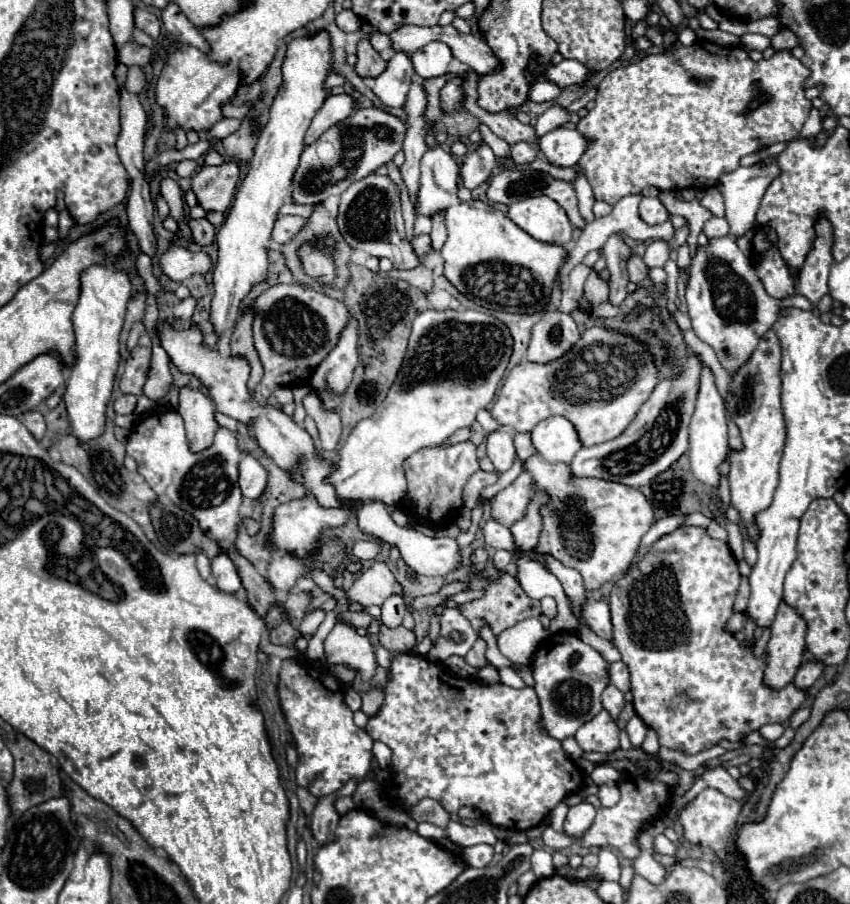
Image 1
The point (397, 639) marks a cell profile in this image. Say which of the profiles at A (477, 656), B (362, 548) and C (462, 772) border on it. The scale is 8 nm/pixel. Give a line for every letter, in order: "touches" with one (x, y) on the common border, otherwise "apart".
A: apart
B: apart
C: touches (405, 652)

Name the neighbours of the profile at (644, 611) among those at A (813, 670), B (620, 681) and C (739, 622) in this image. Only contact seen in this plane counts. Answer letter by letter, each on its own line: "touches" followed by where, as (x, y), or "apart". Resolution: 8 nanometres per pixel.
A: touches (799, 686)
B: touches (628, 672)
C: touches (726, 624)

